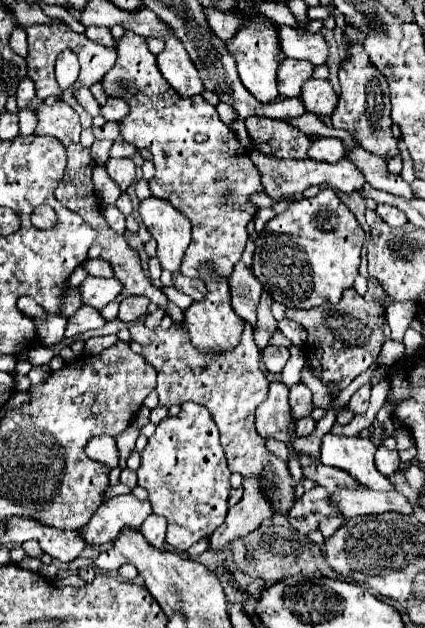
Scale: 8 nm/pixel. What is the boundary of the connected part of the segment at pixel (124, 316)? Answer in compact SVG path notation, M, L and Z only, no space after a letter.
M141 296L123 298L119 306L119 318L123 322L135 322L147 314L147 306L149 306L149 298L141 298Z

